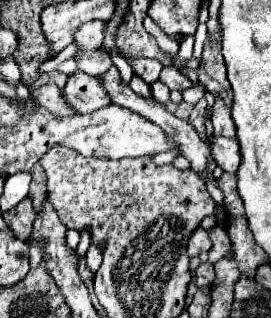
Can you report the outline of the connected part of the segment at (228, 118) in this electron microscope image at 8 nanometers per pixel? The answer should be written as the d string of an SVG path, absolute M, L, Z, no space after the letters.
M216 97L216 103L214 103L212 125L214 125L214 135L222 135L222 137L230 137L230 139L236 137L236 127L234 127L230 109L224 107L220 97Z

